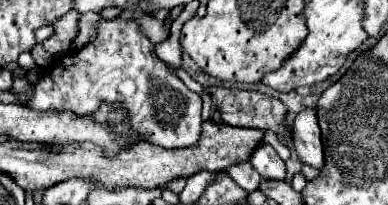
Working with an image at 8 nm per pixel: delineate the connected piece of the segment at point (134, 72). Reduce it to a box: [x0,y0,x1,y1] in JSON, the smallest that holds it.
[28,20,202,148]

